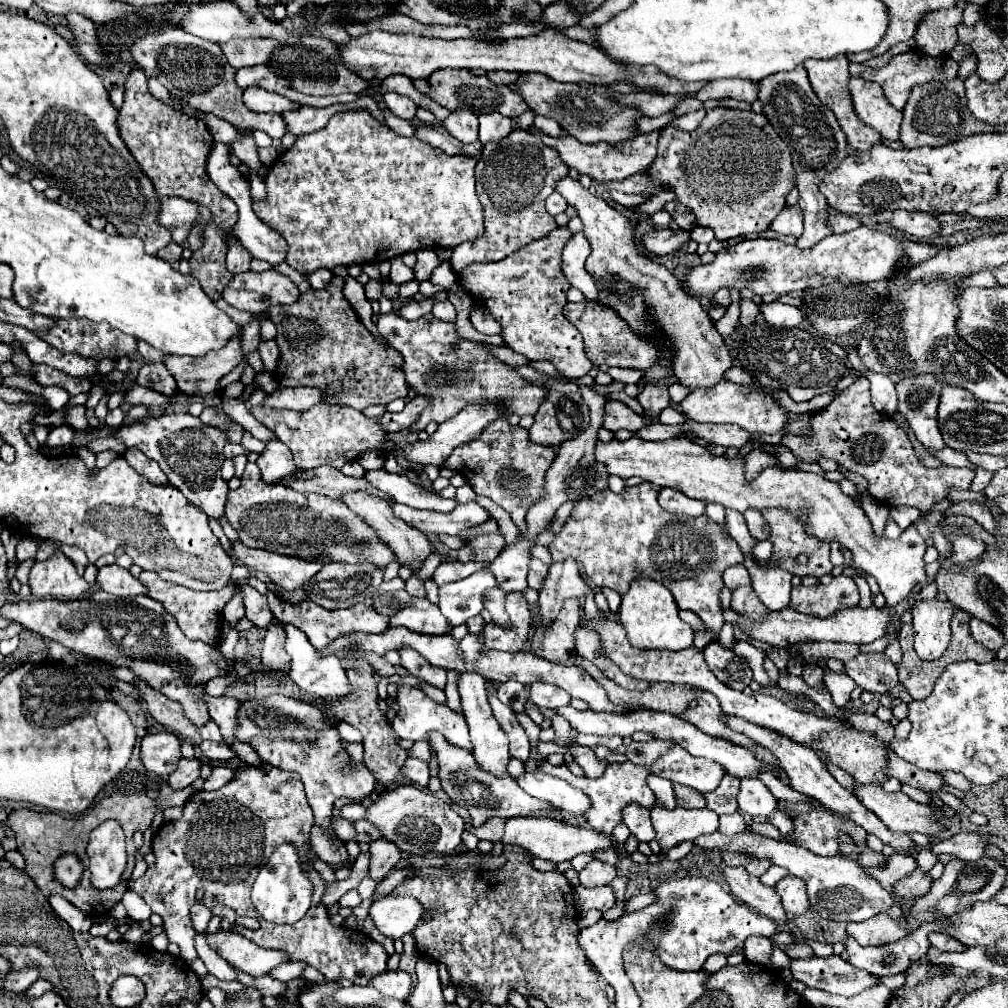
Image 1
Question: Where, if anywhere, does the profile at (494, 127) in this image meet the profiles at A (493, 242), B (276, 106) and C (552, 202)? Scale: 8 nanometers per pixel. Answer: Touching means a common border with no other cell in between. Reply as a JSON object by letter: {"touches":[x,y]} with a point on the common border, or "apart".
{"A":{"touches":[500,138]},"B":"apart","C":"apart"}

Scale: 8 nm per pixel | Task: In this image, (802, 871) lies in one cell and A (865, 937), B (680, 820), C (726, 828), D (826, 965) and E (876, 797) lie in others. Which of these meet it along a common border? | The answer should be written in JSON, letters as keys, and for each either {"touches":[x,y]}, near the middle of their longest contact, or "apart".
{"A":{"touches":[869,917]},"B":{"touches":[705,833]},"C":{"touches":[729,835]},"D":"apart","E":"apart"}

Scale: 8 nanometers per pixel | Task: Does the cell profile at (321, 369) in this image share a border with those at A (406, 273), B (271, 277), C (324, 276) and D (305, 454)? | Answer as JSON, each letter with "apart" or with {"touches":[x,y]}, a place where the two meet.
{"A":"apart","B":{"touches":[284,304]},"C":{"touches":[325,285]},"D":{"touches":[345,406]}}

